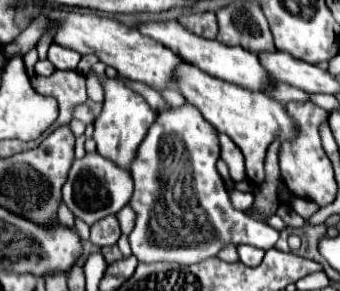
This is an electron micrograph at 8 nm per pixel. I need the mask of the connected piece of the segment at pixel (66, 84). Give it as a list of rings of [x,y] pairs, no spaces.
[[[56,70],[52,76],[48,77],[34,75],[31,78],[31,86],[42,95],[54,97],[59,106],[58,118],[41,135],[40,140],[50,135],[56,128],[69,124],[72,108],[88,100],[86,78],[77,70]]]

